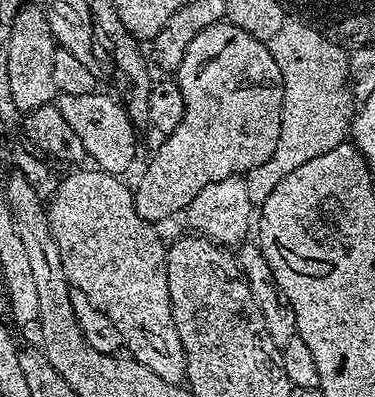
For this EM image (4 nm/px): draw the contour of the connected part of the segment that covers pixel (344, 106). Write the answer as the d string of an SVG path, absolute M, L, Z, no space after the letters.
M291 18L281 26L281 30L277 30L277 34L273 34L269 47L283 79L283 117L273 154L245 176L249 198L255 206L261 206L265 198L273 194L273 186L277 186L285 174L293 174L297 166L305 166L305 162L321 158L321 154L344 143L353 119L349 76L347 80L349 56L342 52L343 48L336 41L313 26Z

